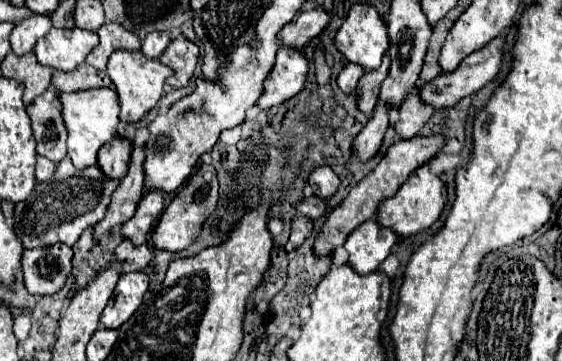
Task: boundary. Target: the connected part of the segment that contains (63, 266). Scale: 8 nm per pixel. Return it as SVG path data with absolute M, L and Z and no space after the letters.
M66 244L24 250L22 254L24 286L34 296L56 294L64 286L72 270L70 260L72 260L72 248L68 248Z

